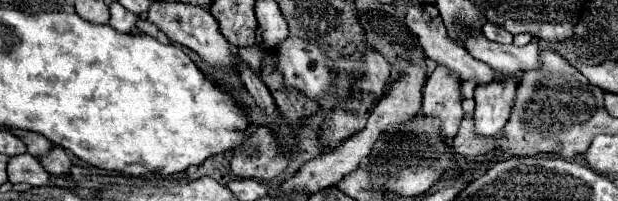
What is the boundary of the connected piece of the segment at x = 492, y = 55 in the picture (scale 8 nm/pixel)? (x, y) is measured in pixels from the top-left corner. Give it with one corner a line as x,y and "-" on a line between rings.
469,29
465,39
467,51
485,61
491,69
501,75
521,75
527,69
537,69
539,65
539,39
533,37
525,47
501,45
489,41
481,31

